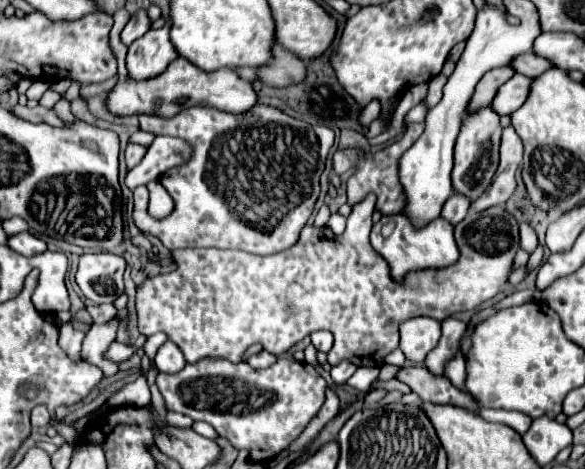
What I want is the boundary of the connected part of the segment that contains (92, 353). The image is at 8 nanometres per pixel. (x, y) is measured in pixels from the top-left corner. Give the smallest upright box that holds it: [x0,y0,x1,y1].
[83,322,119,376]

